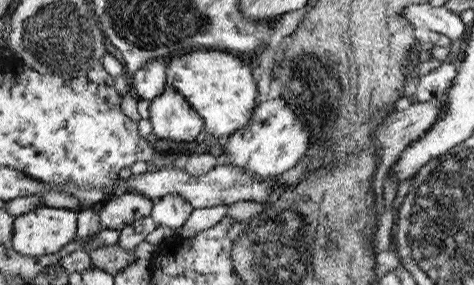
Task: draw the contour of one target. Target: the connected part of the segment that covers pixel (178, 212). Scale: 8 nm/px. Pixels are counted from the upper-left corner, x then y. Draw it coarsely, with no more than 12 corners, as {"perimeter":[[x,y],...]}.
{"perimeter":[[177,194],[153,202],[158,226],[178,229],[195,207]]}

